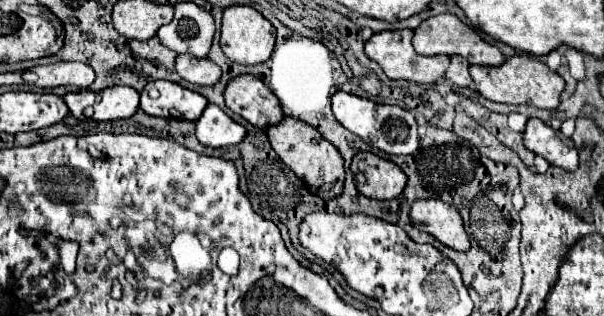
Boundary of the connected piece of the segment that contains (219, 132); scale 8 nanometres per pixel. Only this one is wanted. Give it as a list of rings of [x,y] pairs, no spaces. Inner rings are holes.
[[[207,105],[203,115],[197,119],[197,139],[207,147],[229,147],[239,145],[247,135],[247,129],[235,123],[217,105]]]

